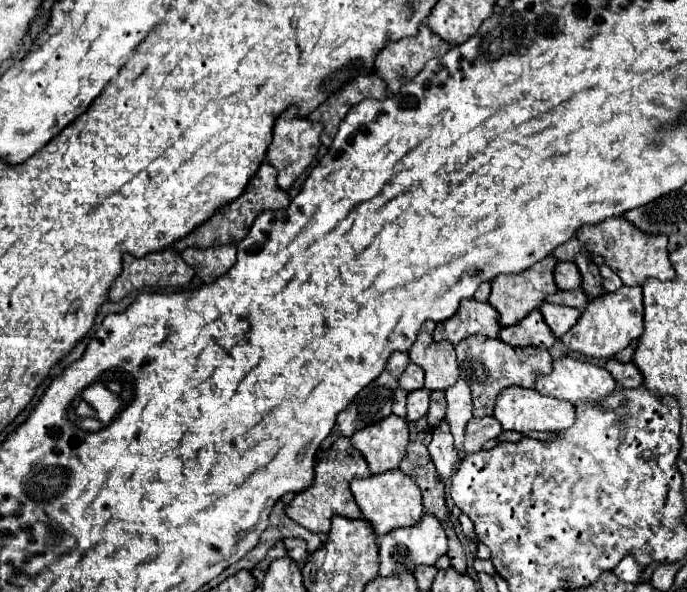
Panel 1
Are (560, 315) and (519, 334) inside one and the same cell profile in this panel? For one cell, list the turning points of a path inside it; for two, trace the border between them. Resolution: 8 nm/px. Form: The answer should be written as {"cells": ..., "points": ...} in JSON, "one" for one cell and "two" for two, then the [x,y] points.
{"cells":"two","points":[[539,309],[550,331],[558,339]]}

